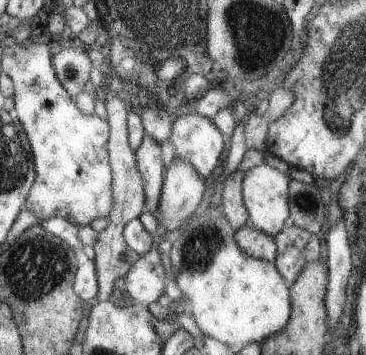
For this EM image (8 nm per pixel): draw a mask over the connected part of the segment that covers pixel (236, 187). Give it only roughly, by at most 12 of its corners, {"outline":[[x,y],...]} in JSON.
{"outline":[[245,172],[224,181],[222,210],[233,228],[249,223],[243,200]]}

